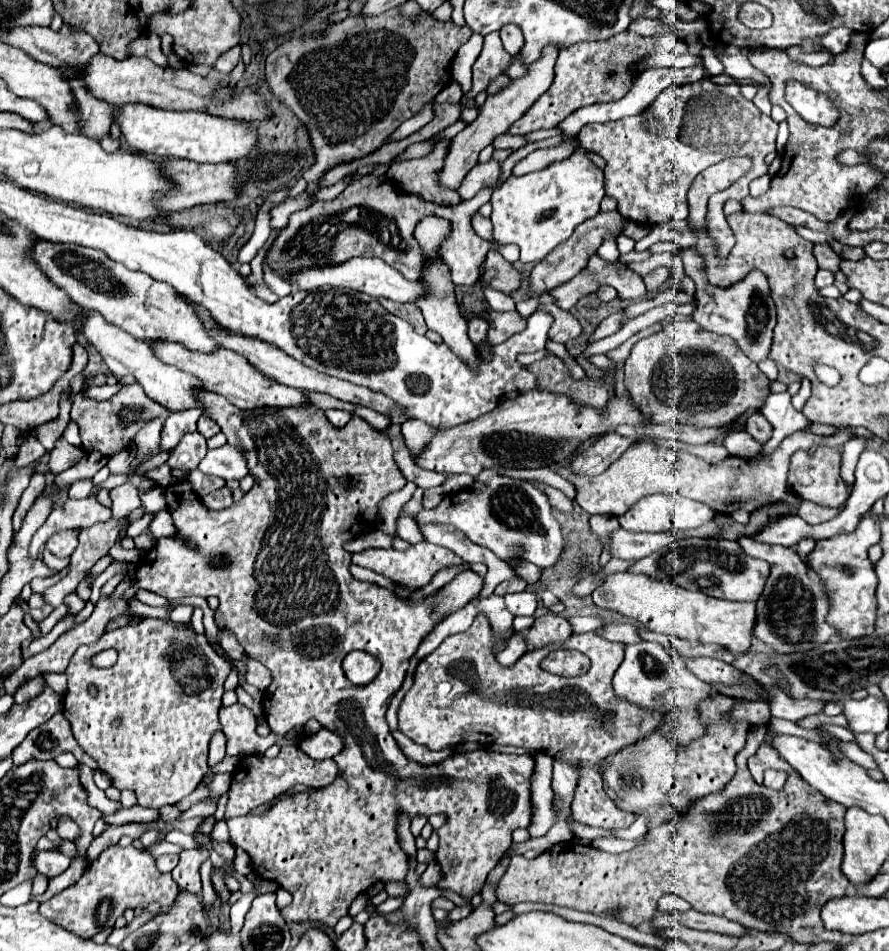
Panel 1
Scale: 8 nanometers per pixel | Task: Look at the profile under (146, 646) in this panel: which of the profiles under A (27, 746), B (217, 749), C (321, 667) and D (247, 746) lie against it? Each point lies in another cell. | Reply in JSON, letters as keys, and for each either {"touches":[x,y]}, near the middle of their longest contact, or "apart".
{"A":{"touches":[77,741]},"B":{"touches":[208,746]},"C":{"touches":[78,648]},"D":{"touches":[218,719]}}

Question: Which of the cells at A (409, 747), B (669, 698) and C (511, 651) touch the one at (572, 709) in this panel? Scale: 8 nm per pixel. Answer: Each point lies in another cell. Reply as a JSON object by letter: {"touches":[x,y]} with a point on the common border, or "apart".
{"A":{"touches":[422,743]},"B":{"touches":[625,699]},"C":{"touches":[508,666]}}

